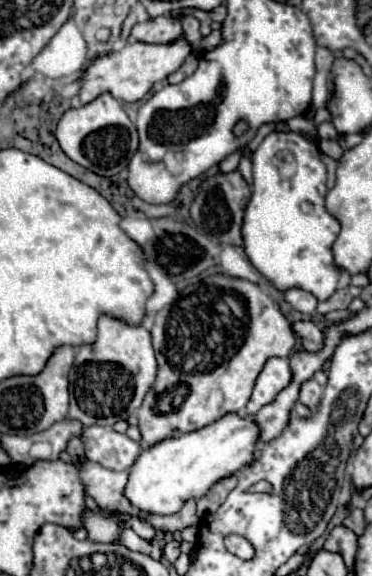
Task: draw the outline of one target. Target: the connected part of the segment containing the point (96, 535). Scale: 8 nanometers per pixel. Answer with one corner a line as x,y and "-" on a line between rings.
85,511
85,529
89,533
89,539
97,543
111,543
119,535
115,519
105,515
95,515
91,511

